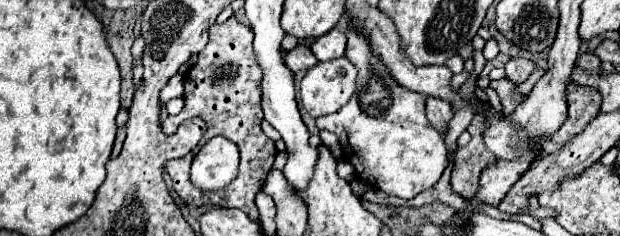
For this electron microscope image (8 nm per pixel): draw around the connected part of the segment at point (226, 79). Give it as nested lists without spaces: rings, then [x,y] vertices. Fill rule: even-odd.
[[[231,16],[227,22],[223,22],[219,26],[209,28],[207,48],[199,54],[197,62],[185,74],[185,94],[183,94],[185,106],[177,116],[167,116],[161,124],[163,132],[173,134],[179,128],[179,124],[187,118],[199,116],[207,122],[207,132],[201,138],[199,146],[195,150],[191,150],[187,156],[183,156],[179,160],[171,160],[165,166],[165,172],[171,176],[177,196],[183,200],[183,204],[189,210],[193,208],[193,200],[209,200],[209,204],[213,204],[213,206],[239,208],[251,220],[259,220],[259,212],[255,206],[255,194],[263,188],[265,172],[269,172],[269,168],[273,166],[277,148],[275,148],[275,142],[271,138],[267,138],[261,130],[261,120],[263,120],[261,86],[259,86],[261,84],[261,68],[257,66],[251,44],[253,44],[251,28],[247,28],[245,24],[239,24],[235,20],[235,16]],[[217,134],[227,136],[229,140],[233,140],[239,146],[239,152],[241,152],[239,174],[233,180],[233,184],[229,184],[229,188],[225,188],[223,192],[201,192],[189,180],[189,164],[191,164],[193,156],[197,154],[197,150]]]

